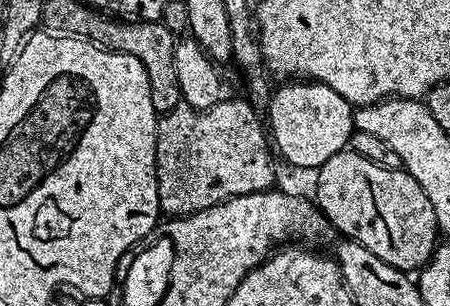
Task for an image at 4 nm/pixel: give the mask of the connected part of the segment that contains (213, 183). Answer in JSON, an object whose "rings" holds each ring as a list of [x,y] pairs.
{"rings":[[[245,97],[222,98],[206,111],[196,112],[184,105],[171,109],[157,124],[157,192],[162,212],[169,217],[194,215],[231,197],[270,190],[277,175],[273,168],[273,155],[275,159],[266,124]]]}

